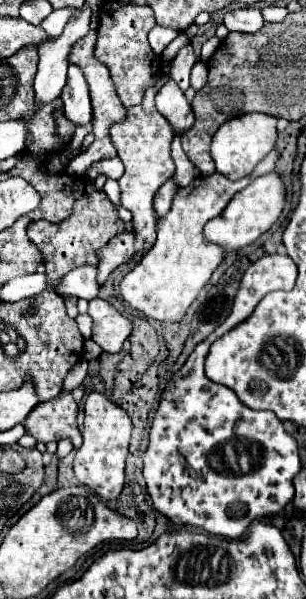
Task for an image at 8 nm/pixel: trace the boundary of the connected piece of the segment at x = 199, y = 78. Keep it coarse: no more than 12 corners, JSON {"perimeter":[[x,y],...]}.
{"perimeter":[[197,62],[191,72],[191,86],[199,90],[207,82],[205,62]]}

